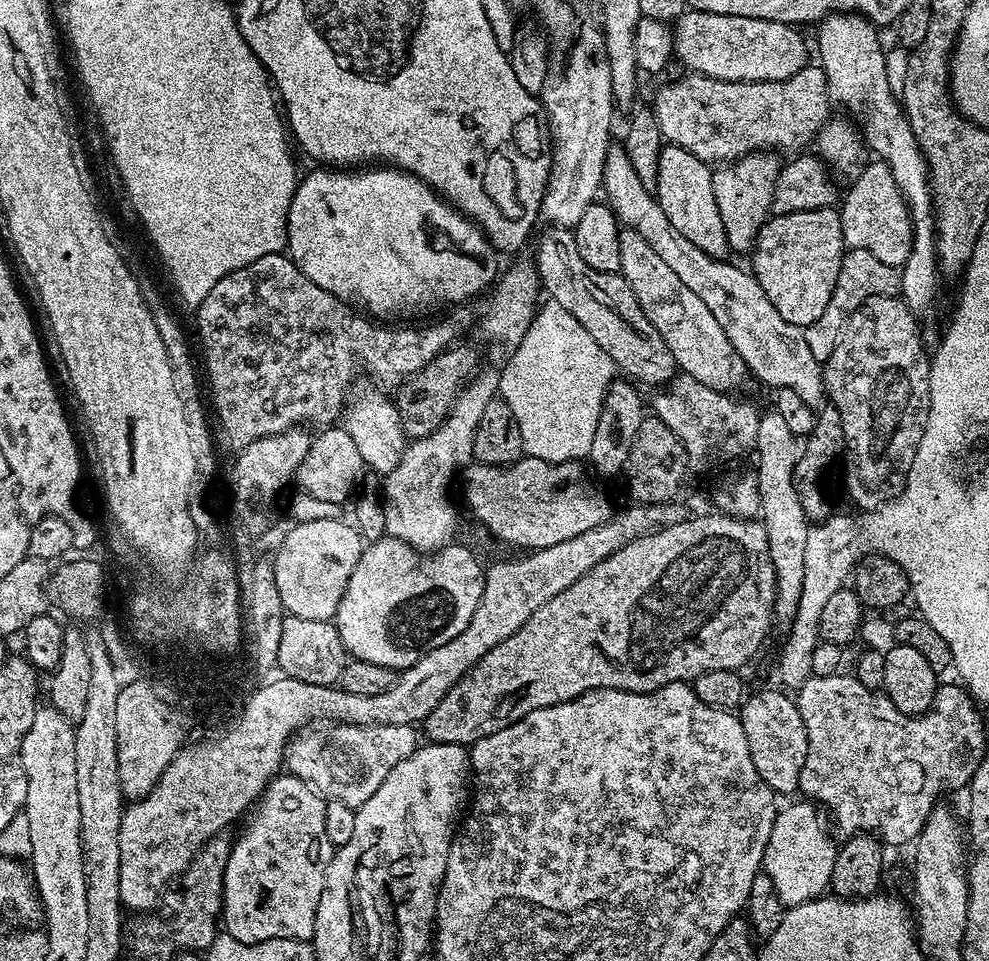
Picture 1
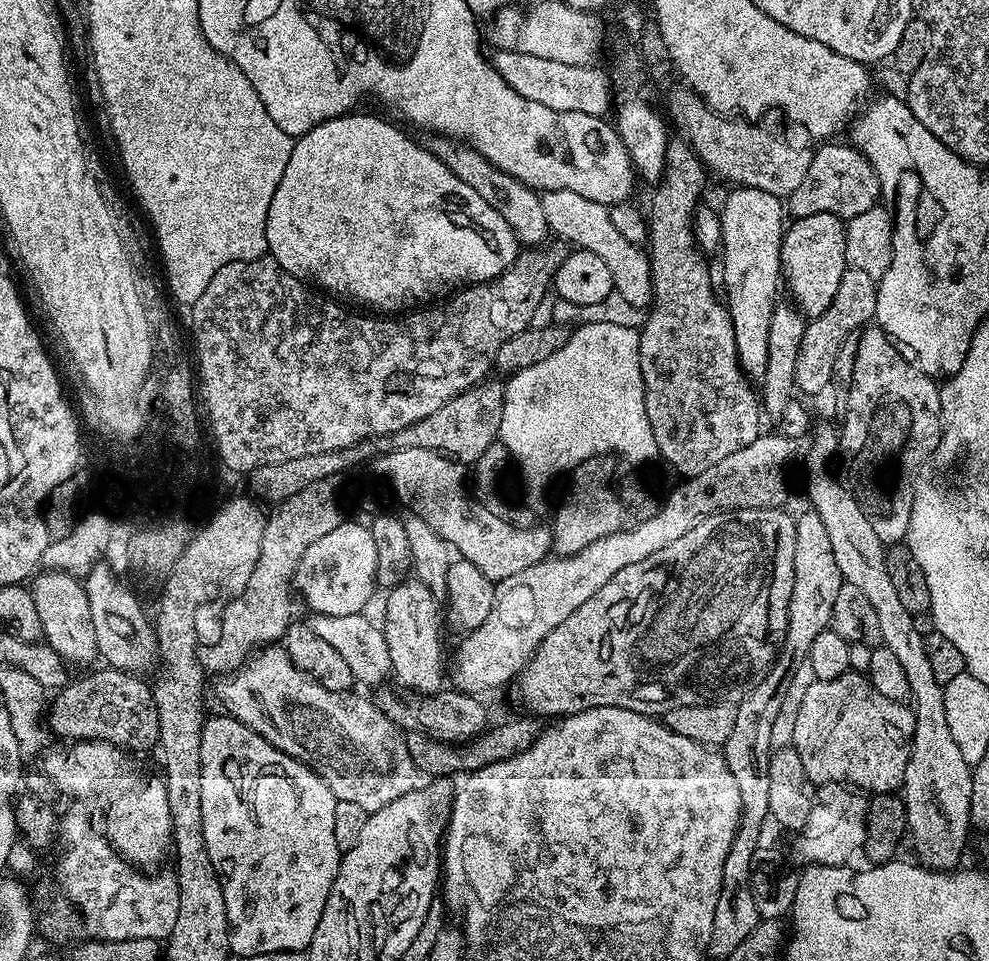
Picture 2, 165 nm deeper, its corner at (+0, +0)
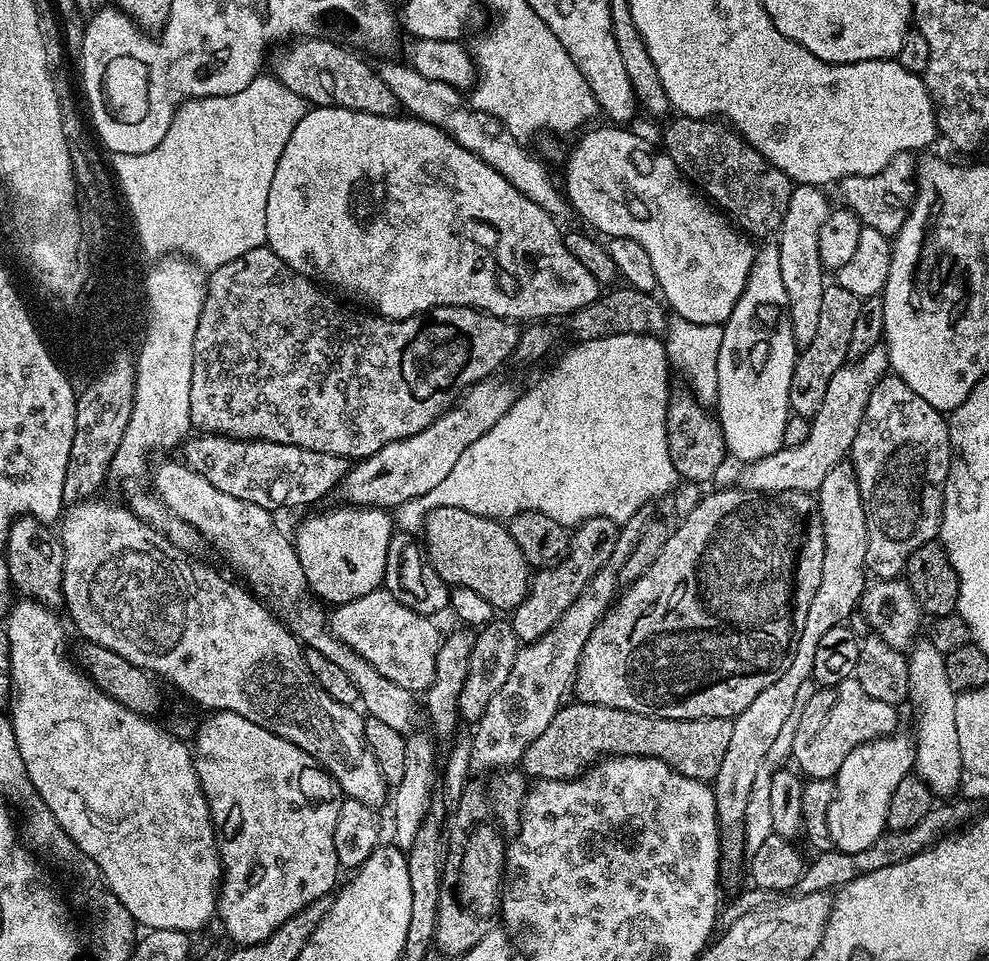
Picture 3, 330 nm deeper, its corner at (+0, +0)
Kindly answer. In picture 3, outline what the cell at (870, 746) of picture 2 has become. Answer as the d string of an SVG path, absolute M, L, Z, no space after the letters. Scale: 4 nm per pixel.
M854 678L820 686L812 697L803 701L798 712L798 730L794 730L791 759L805 777L813 780L831 780L846 762L846 754L871 740L893 735L896 728L897 705L870 698Z

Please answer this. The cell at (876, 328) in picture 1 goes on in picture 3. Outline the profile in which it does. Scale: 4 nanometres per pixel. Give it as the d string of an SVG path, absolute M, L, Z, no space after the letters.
M885 374L866 402L850 459L866 510L867 571L878 580L895 580L907 569L910 554L940 535L944 483L952 465L945 413L914 394L902 378Z

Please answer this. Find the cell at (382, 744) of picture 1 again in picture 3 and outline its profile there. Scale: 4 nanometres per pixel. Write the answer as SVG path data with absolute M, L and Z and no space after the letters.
M100 499L83 500L80 504L71 505L63 513L58 524L58 535L64 547L64 573L60 587L64 592L63 607L68 608L77 630L82 634L81 637L98 646L106 646L106 650L114 650L114 654L122 654L122 658L126 658L126 662L145 670L151 670L161 681L169 680L178 691L185 692L190 699L201 704L202 707L208 708L204 710L242 714L242 718L250 718L250 722L278 734L278 738L286 738L286 742L294 742L294 746L306 750L306 754L310 754L310 758L314 758L336 779L341 793L347 799L366 802L366 806L379 809L380 803L383 800L385 803L389 799L390 784L384 781L387 780L386 774L378 766L374 754L368 748L364 737L365 717L362 715L361 709L350 704L334 702L334 698L330 698L330 694L326 694L326 690L322 690L322 686L316 684L304 657L305 649L300 641L293 636L292 631L285 626L283 620L267 604L257 599L247 587L241 586L239 583L237 583L238 585L231 584L226 577L219 576L212 568L207 568L200 558L178 550L178 546L174 546L157 528L152 528L146 522L139 520L134 513L128 511L127 507L120 505L119 508L116 504L107 504L106 501Z

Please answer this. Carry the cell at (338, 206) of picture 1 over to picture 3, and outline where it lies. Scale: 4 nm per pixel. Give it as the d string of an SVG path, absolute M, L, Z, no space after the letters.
M312 106L305 111L302 122L298 122L298 126L294 126L294 134L290 134L290 142L286 142L286 150L282 150L282 158L278 158L278 167L274 169L274 178L270 182L270 198L266 198L267 247L272 248L274 254L286 262L286 266L321 286L327 286L333 293L341 292L336 293L341 297L349 296L357 300L360 303L357 305L367 306L373 313L390 320L419 316L431 308L462 306L477 308L479 312L488 312L513 322L544 322L556 318L552 316L567 317L582 306L590 306L590 302L601 296L602 286L594 274L590 274L590 270L586 270L586 266L582 266L582 262L566 250L564 236L556 224L559 224L557 217L546 214L542 206L530 202L526 194L514 190L514 186L510 186L510 182L506 182L494 166L486 166L482 158L458 146L458 142L454 142L454 138L450 138L441 128L407 114L379 116L345 108Z

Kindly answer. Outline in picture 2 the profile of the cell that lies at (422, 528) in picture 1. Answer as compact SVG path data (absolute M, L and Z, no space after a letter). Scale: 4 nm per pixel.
M405 578L393 588L387 589L388 601L384 604L384 616L388 621L383 621L382 627L386 646L390 650L390 662L392 663L391 675L401 680L399 683L405 689L421 694L436 694L441 691L440 683L446 680L446 660L440 653L440 616L442 620L442 608L438 605L438 598L417 578Z

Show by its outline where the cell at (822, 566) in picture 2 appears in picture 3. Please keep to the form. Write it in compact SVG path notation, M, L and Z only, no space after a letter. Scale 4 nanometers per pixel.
M851 459L839 460L826 473L822 486L814 493L814 499L822 514L822 582L818 582L814 602L810 602L810 610L806 613L806 626L802 626L798 650L794 650L790 666L782 670L782 678L766 686L766 690L762 690L762 694L758 694L758 698L754 698L754 702L750 702L750 706L746 706L746 710L732 720L730 747L722 758L722 766L718 766L715 780L711 781L716 817L720 823L720 858L725 869L736 868L745 861L746 802L750 802L750 790L754 790L754 778L758 778L758 770L766 766L766 754L770 754L774 737L782 731L782 722L786 722L788 716L797 715L802 700L800 691L804 683L812 680L814 650L818 650L818 642L826 635L826 630L844 624L850 614L857 611L860 596L866 587L866 510L862 506L862 490L858 490L858 478Z

